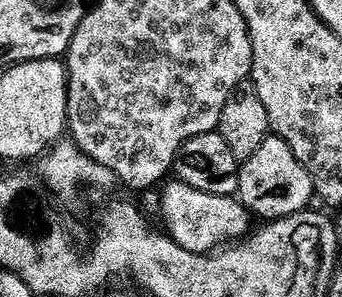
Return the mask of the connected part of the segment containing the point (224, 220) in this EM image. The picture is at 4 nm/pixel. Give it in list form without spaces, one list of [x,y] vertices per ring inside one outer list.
[[[179,180],[169,181],[160,192],[160,218],[165,226],[163,229],[169,238],[186,248],[186,252],[211,254],[217,248],[239,242],[249,233],[250,215],[235,197],[198,192],[198,188],[190,188],[190,184]]]

